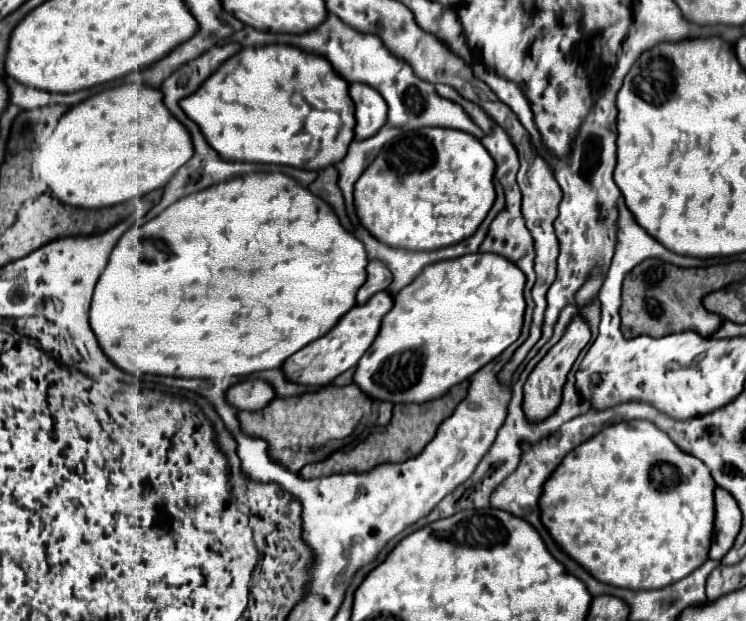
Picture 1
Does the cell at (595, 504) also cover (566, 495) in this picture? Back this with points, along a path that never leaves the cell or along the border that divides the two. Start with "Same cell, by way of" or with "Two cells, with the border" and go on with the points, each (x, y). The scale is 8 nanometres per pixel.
Same cell, by way of (580, 500)

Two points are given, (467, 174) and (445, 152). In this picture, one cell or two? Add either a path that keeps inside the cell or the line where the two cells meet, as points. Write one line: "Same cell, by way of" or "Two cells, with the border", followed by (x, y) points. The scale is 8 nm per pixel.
Same cell, by way of (467, 172), (459, 155)

